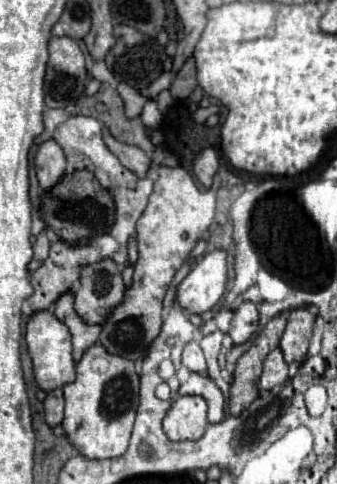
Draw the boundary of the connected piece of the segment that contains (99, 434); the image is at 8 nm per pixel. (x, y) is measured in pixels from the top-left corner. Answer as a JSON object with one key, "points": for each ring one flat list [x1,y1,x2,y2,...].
{"points":[[101,344,91,346,77,364,75,382,63,386,63,398,65,438,83,458,103,460,125,454,139,406,139,376,131,360,109,354]]}

